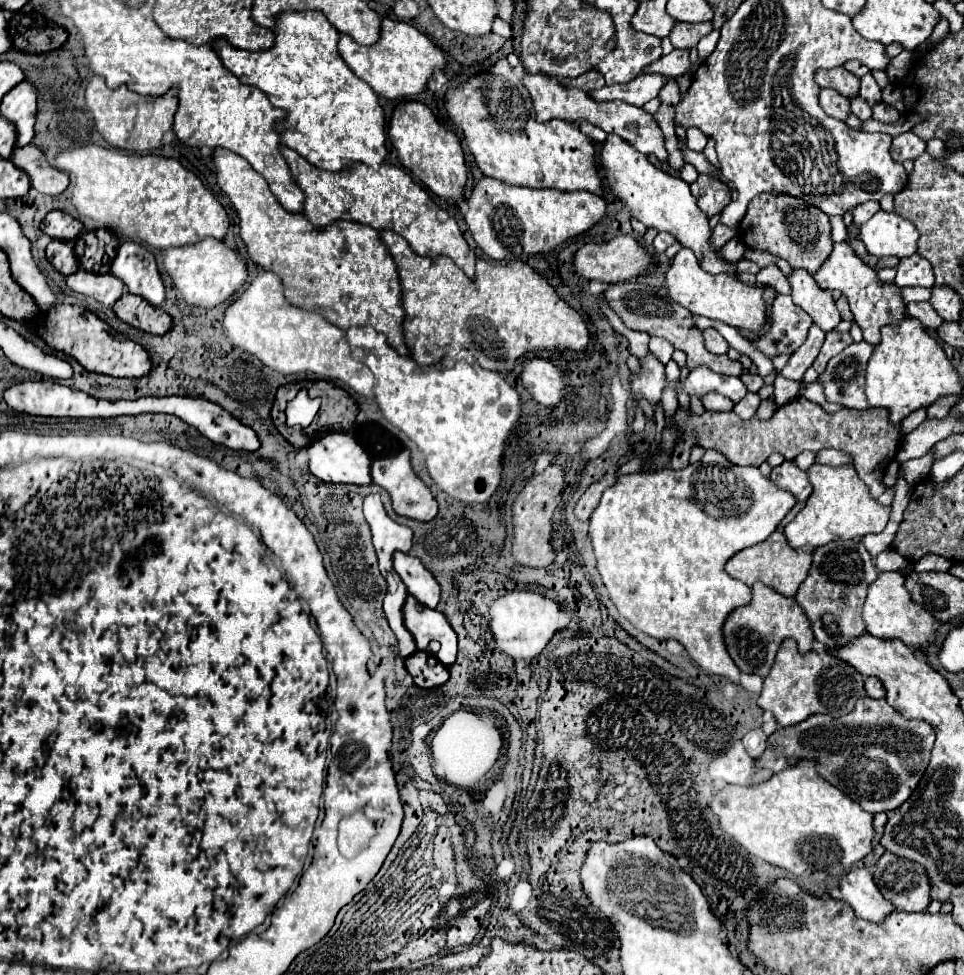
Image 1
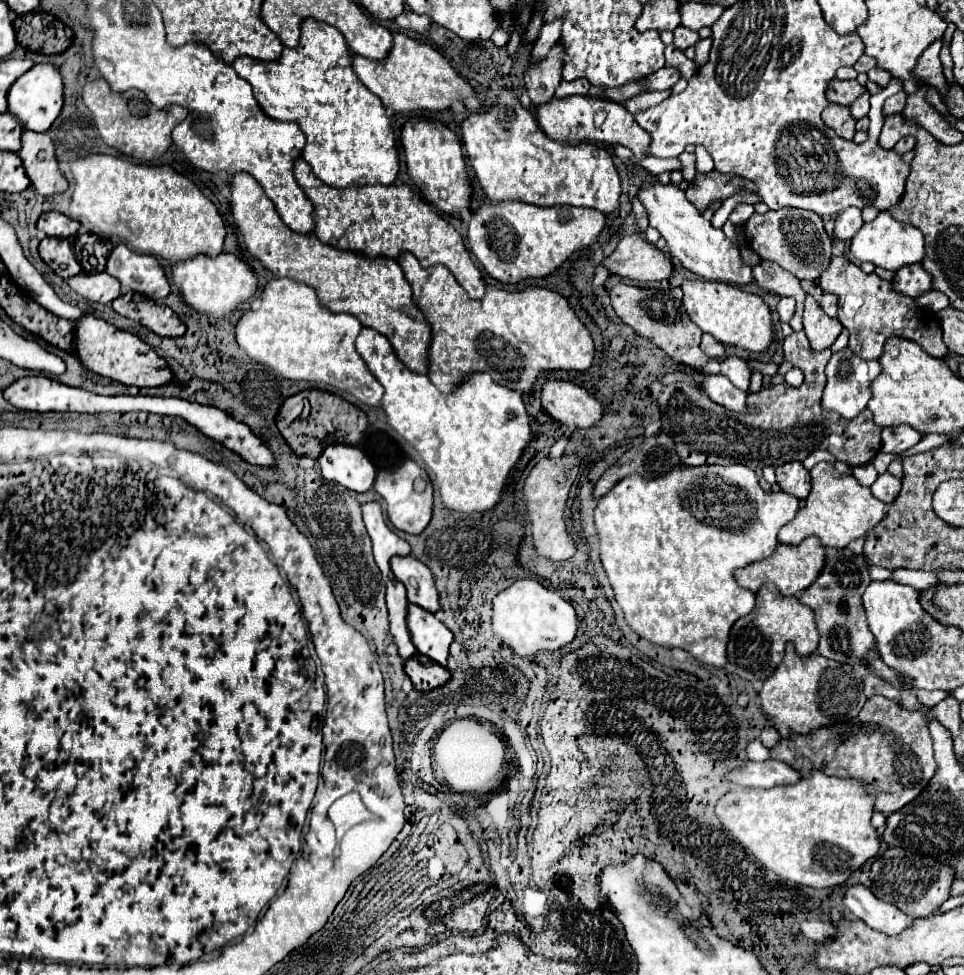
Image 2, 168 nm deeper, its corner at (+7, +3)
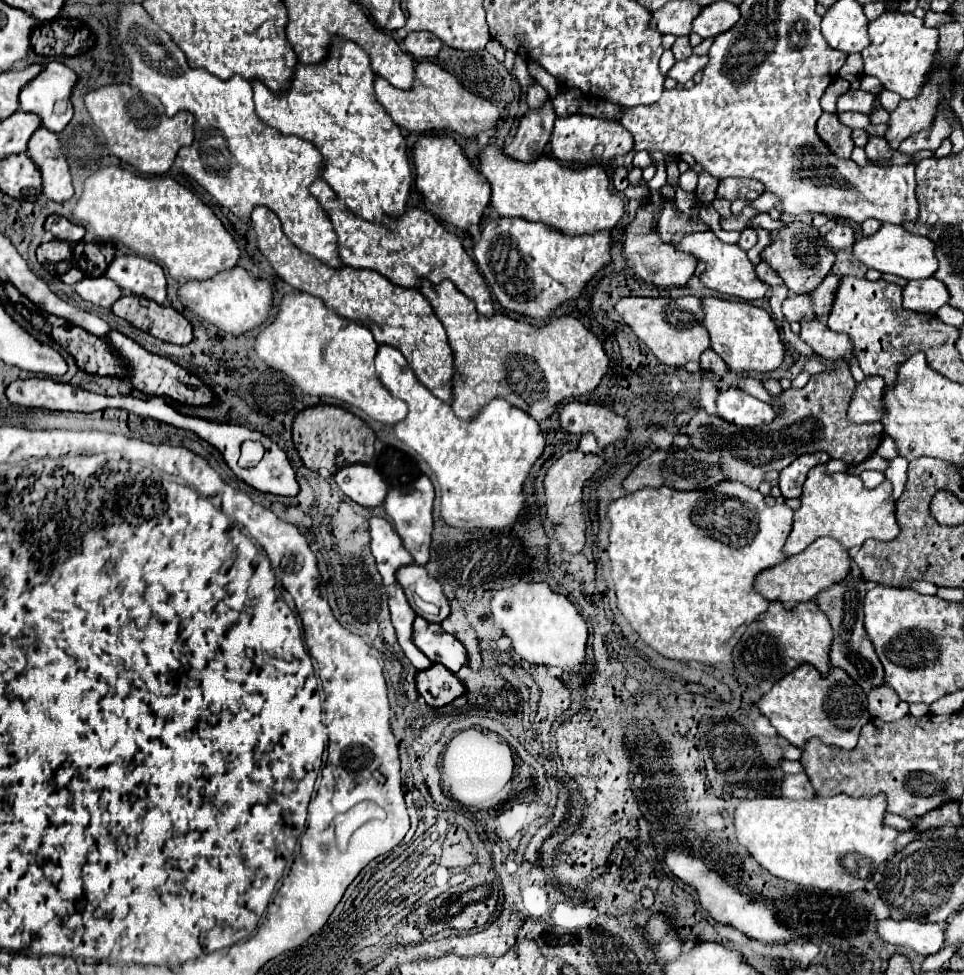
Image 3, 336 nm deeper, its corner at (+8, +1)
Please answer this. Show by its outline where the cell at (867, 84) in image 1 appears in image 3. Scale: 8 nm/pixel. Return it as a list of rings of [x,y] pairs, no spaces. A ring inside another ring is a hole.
[[[847,111],[847,113],[837,113],[839,121],[851,129],[857,129],[857,127],[867,127],[869,125],[869,115],[863,115],[863,113],[855,113],[855,111]]]

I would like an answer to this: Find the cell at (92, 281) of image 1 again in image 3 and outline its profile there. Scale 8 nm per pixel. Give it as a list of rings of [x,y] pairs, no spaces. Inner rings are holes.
[[[109,277],[81,279],[75,283],[75,291],[81,295],[81,299],[99,307],[111,307],[121,297],[119,285],[115,285]]]

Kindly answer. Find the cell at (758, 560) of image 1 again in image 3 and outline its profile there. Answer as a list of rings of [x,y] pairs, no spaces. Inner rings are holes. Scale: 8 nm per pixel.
[[[821,537],[811,543],[803,553],[789,557],[777,567],[771,567],[757,575],[755,589],[769,601],[781,601],[785,609],[793,609],[797,603],[813,601],[821,591],[829,589],[831,585],[843,581],[847,577],[851,565],[851,557],[843,545],[831,537]]]

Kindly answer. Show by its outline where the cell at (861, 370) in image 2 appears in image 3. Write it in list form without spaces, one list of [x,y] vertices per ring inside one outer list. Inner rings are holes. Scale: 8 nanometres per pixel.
[[[867,377],[857,385],[847,417],[853,423],[875,423],[883,419],[883,391],[885,383],[881,377]]]

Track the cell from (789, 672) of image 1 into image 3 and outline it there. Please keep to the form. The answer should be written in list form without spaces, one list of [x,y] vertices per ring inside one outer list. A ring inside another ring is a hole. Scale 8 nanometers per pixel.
[[[811,665],[797,667],[761,697],[759,709],[777,729],[777,733],[799,749],[803,749],[813,737],[819,737],[825,745],[845,751],[855,749],[859,731],[871,719],[865,691],[839,667],[833,667],[827,677],[821,677],[821,673]]]

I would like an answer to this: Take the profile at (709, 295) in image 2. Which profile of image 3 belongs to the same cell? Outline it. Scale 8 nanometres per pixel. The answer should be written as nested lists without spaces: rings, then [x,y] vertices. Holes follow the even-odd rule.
[[[717,297],[703,299],[705,329],[711,335],[711,349],[727,363],[737,375],[775,371],[785,357],[785,347],[779,337],[779,329],[765,309],[753,307],[745,301],[725,301]]]

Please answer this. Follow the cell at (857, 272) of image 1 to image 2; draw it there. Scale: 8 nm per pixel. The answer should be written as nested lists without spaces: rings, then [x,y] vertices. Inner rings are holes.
[[[844,255],[832,257],[828,269],[824,271],[824,275],[820,275],[818,285],[822,291],[840,295],[842,309],[838,311],[838,321],[850,331],[848,345],[862,359],[878,359],[884,341],[892,335],[916,341],[926,353],[938,359],[942,359],[948,353],[948,347],[944,347],[942,341],[942,329],[936,315],[920,307],[914,309],[914,299],[908,299],[906,295],[894,291],[892,283],[880,279],[876,273],[866,275],[858,265],[850,263]]]

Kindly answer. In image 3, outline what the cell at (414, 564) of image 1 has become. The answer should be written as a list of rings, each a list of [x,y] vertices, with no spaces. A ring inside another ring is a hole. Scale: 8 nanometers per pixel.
[[[415,563],[401,567],[401,569],[397,571],[397,581],[399,581],[399,585],[403,587],[403,591],[405,591],[405,595],[407,595],[407,599],[409,599],[409,603],[411,603],[413,609],[415,609],[413,593],[417,593],[423,601],[435,603],[435,605],[441,609],[441,613],[439,613],[437,617],[421,613],[427,621],[431,621],[431,623],[441,623],[443,619],[449,617],[449,599],[445,597],[439,581],[437,581],[435,577],[427,575],[427,569],[425,569],[425,567],[415,565]]]

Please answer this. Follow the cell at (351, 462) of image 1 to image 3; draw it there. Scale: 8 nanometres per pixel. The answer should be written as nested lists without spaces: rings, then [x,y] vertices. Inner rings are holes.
[[[349,465],[335,473],[337,485],[343,493],[363,507],[379,507],[389,491],[383,477],[371,465]]]

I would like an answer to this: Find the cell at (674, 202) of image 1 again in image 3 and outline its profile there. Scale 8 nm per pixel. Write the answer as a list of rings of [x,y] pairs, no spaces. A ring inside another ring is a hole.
[[[711,231],[705,233],[693,233],[693,235],[685,235],[683,239],[679,239],[677,243],[679,251],[691,253],[699,259],[703,259],[707,263],[707,269],[701,277],[701,283],[707,289],[713,289],[717,293],[723,293],[727,297],[735,297],[735,299],[743,299],[743,301],[753,301],[753,299],[763,299],[767,297],[769,285],[763,283],[757,275],[755,275],[755,265],[747,259],[747,253],[739,247],[739,245],[725,245],[721,243]]]

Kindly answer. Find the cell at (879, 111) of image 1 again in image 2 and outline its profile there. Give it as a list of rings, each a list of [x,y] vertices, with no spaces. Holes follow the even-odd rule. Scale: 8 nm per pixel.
[[[904,91],[888,97],[886,103],[884,103],[882,115],[888,117],[888,115],[894,115],[894,113],[902,113],[902,109],[904,109],[904,105],[906,105],[906,97],[908,97],[908,93],[904,93]]]

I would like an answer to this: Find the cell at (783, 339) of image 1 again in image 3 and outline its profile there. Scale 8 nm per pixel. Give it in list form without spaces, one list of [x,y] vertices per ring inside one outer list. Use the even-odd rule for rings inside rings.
[[[789,295],[783,301],[783,315],[787,321],[813,321],[817,317],[809,295]]]

